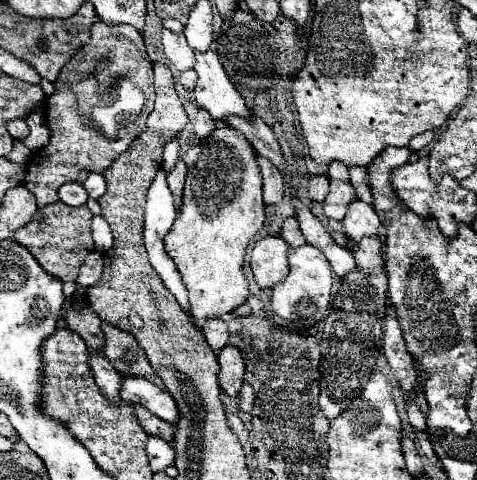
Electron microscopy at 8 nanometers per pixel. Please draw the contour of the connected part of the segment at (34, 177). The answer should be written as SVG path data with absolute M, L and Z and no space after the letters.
M96 21L90 27L90 43L80 47L76 55L60 71L54 93L46 99L46 123L50 129L50 143L36 151L26 165L24 187L36 195L38 207L58 201L58 187L66 181L76 181L82 169L104 173L112 161L124 153L130 143L146 127L146 117L154 107L154 85L152 85L152 61L146 53L142 35L132 25L108 27L102 21Z

